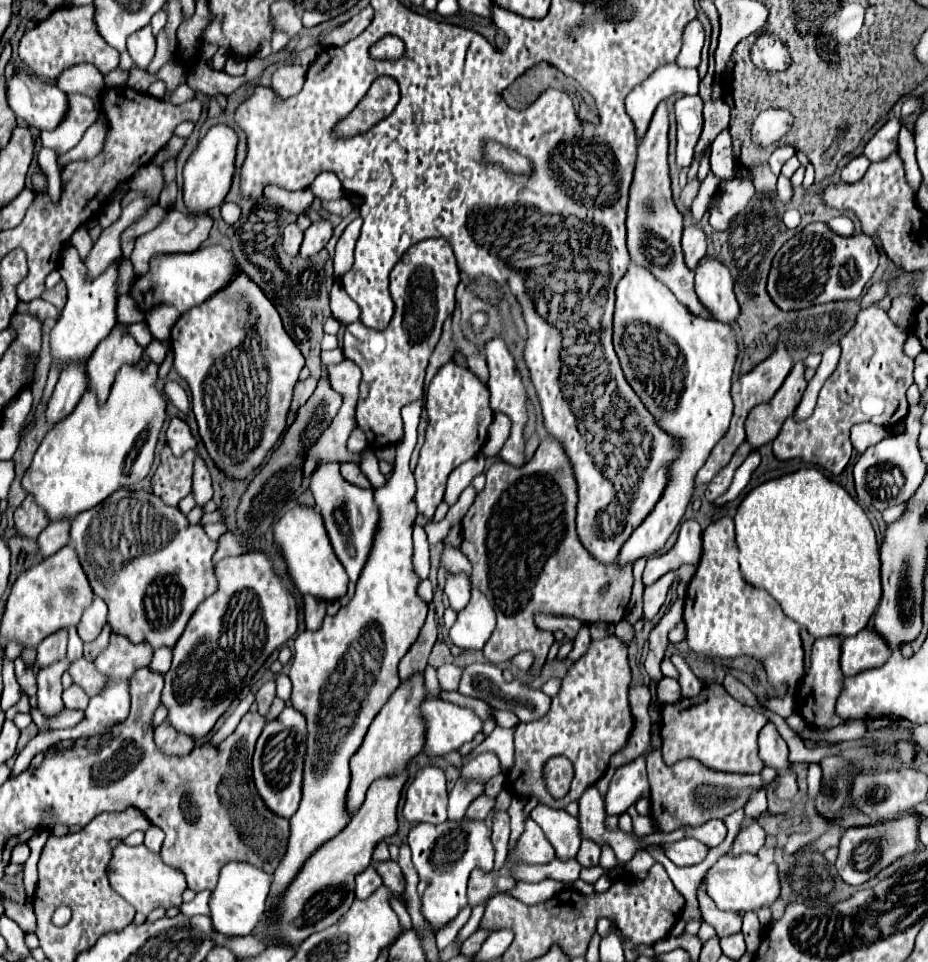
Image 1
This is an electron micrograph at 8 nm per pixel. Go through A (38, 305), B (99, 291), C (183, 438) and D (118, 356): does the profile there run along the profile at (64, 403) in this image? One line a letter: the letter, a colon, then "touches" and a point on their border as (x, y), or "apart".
A: apart
B: touches (72, 363)
C: apart
D: touches (85, 376)

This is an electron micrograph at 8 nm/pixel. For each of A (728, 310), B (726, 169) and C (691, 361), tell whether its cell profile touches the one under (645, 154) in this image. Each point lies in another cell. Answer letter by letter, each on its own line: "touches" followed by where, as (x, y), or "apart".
A: touches (698, 297)
B: apart
C: touches (671, 291)

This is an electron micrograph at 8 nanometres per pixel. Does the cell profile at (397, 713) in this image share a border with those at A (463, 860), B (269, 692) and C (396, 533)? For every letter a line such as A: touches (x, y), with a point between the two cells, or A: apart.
A: apart
B: apart
C: touches (359, 748)

